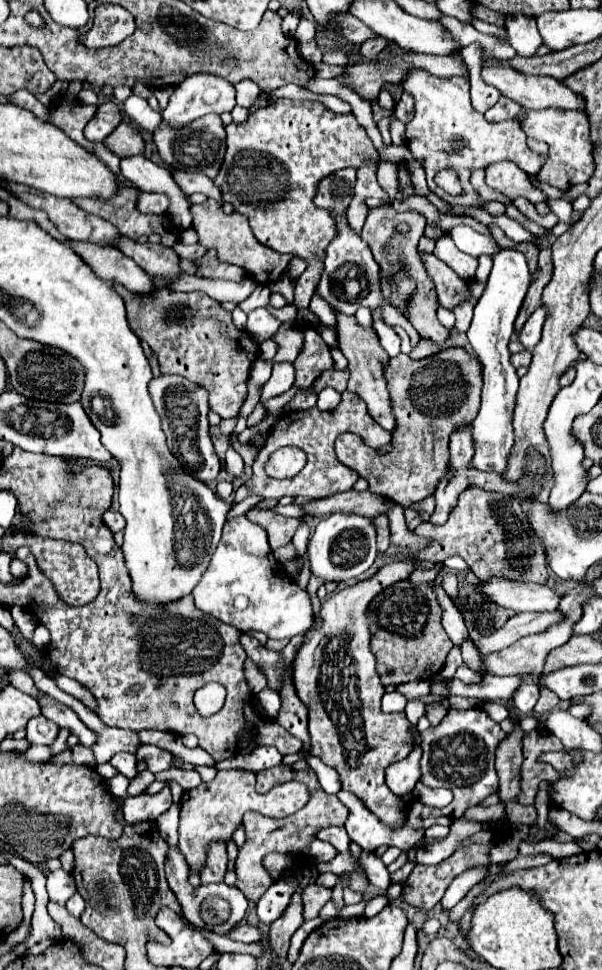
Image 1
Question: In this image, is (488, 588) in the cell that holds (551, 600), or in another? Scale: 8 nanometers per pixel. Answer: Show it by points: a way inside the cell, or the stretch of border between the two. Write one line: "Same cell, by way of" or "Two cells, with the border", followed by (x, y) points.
Same cell, by way of (519, 595)

